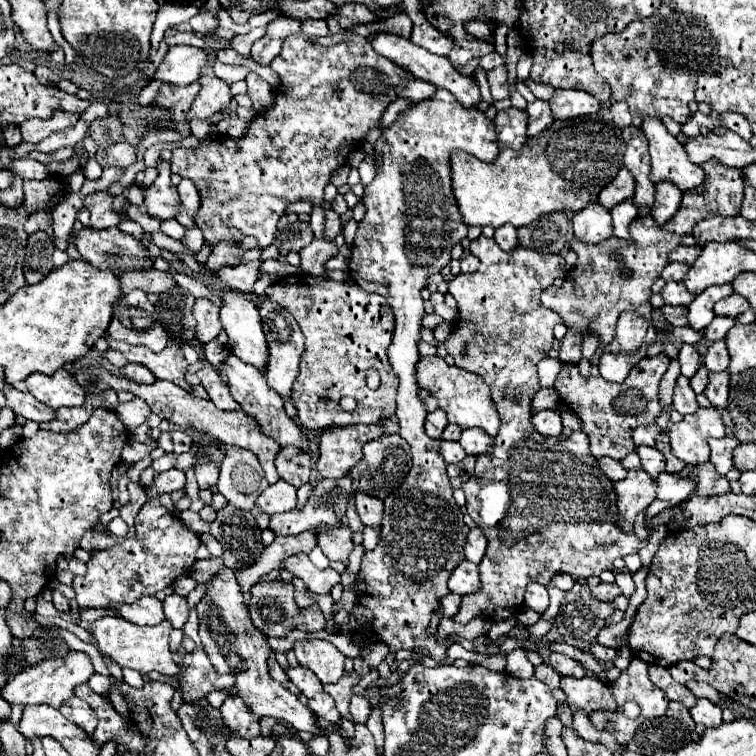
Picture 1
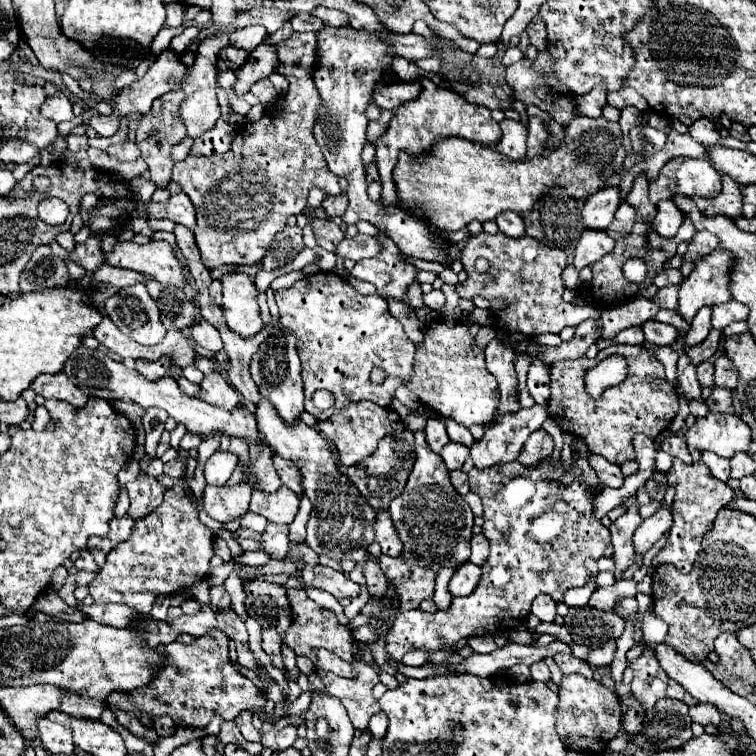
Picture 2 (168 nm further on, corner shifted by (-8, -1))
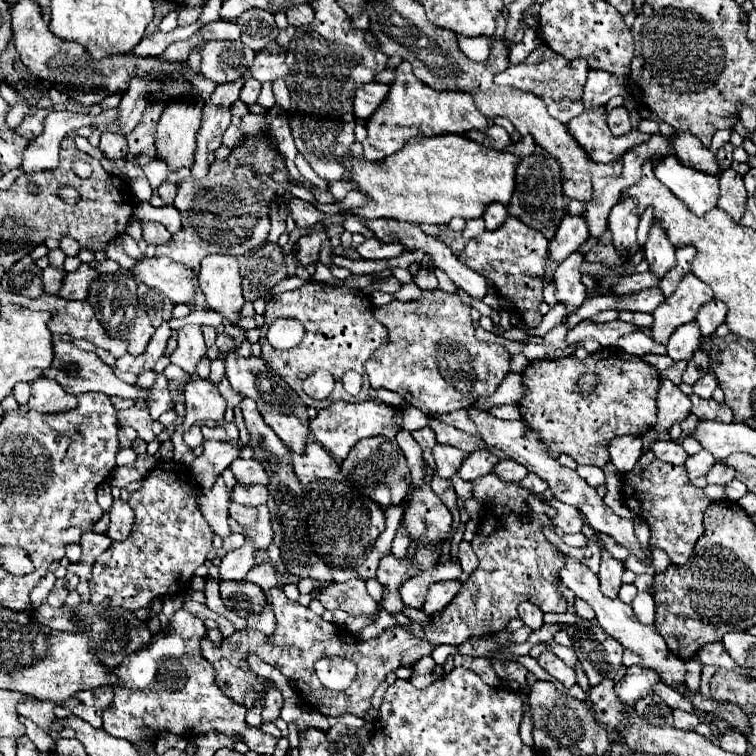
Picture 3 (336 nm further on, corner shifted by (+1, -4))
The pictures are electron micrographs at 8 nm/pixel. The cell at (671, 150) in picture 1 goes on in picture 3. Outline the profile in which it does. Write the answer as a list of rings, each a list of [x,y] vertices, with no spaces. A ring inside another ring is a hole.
[[[669,154],[655,166],[655,176],[663,182],[681,202],[689,206],[693,214],[703,216],[717,206],[719,178],[699,172],[695,168],[681,166],[679,160]]]

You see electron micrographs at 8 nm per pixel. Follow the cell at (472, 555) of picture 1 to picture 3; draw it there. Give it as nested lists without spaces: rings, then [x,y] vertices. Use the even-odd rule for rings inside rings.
[[[461,540],[461,544],[459,544],[459,560],[461,560],[463,570],[475,570],[477,568],[477,556],[475,556],[475,552],[467,540]]]

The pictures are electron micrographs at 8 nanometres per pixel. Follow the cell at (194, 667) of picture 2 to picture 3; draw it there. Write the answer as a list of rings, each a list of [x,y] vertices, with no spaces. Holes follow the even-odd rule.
[[[181,608],[169,620],[167,630],[157,632],[153,640],[143,646],[143,650],[129,654],[113,670],[113,674],[123,684],[113,684],[115,700],[103,712],[103,730],[115,738],[133,742],[139,752],[149,752],[153,748],[155,734],[171,732],[175,736],[191,740],[199,734],[217,730],[229,738],[241,736],[249,750],[257,754],[273,754],[277,738],[257,728],[249,728],[245,722],[248,709],[239,706],[237,702],[231,702],[231,698],[227,698],[219,686],[215,686],[215,670],[199,650],[203,636],[203,622]]]

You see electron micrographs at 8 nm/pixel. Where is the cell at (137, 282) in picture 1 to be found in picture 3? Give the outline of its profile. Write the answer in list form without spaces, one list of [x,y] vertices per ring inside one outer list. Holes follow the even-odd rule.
[[[81,264],[79,270],[63,276],[59,296],[65,300],[85,300],[87,298],[87,286],[89,286],[91,278],[95,278],[95,274],[97,272],[89,264]]]

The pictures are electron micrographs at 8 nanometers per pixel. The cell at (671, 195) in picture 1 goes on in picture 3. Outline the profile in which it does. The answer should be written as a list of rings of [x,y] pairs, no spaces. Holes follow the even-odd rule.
[[[651,226],[649,240],[643,248],[643,258],[649,262],[649,272],[657,278],[663,278],[671,268],[675,268],[675,248],[667,242],[667,236],[659,230],[659,226]]]

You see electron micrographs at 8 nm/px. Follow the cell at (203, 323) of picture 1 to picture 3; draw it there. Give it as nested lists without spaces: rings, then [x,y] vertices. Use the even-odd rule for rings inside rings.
[[[183,326],[181,330],[177,330],[177,334],[179,334],[179,346],[169,356],[169,360],[171,364],[177,364],[185,372],[195,374],[195,366],[205,356],[207,350],[203,342],[201,326]]]

